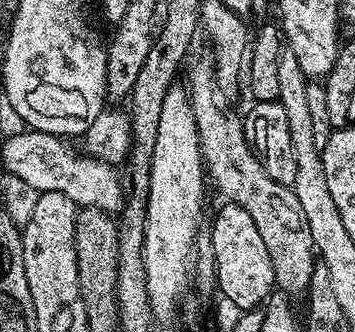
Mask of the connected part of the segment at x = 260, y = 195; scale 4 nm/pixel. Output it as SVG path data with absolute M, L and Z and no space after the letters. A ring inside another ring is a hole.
M205 57L197 63L189 62L188 99L194 109L194 121L198 125L200 148L207 174L216 182L216 187L225 196L227 202L236 203L254 221L262 242L266 245L266 253L270 253L270 265L274 265L276 287L285 296L302 296L309 290L311 275L315 271L318 252L312 246L310 225L306 222L306 212L302 209L302 201L293 193L291 187L282 185L262 169L260 158L248 143L244 133L244 120L241 112L232 111L228 104L229 96L220 87L216 79L216 68L211 58Z

